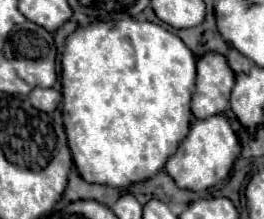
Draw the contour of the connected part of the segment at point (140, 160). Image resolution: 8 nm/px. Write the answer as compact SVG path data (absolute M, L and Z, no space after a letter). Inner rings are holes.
M125 18L119 22L95 22L95 24L89 24L85 28L77 28L73 34L67 36L63 56L61 56L61 88L63 88L61 90L61 94L63 94L63 108L61 108L63 124L65 124L65 132L67 132L67 140L69 140L69 150L71 150L73 162L75 162L81 178L85 182L93 182L93 184L127 188L135 182L145 182L145 180L153 178L165 166L167 158L171 154L175 154L175 150L179 148L179 144L187 136L189 124L191 124L189 104L191 104L191 94L195 90L195 56L183 44L183 40L179 36L175 36L173 32L165 30L159 24L139 22L133 18Z

